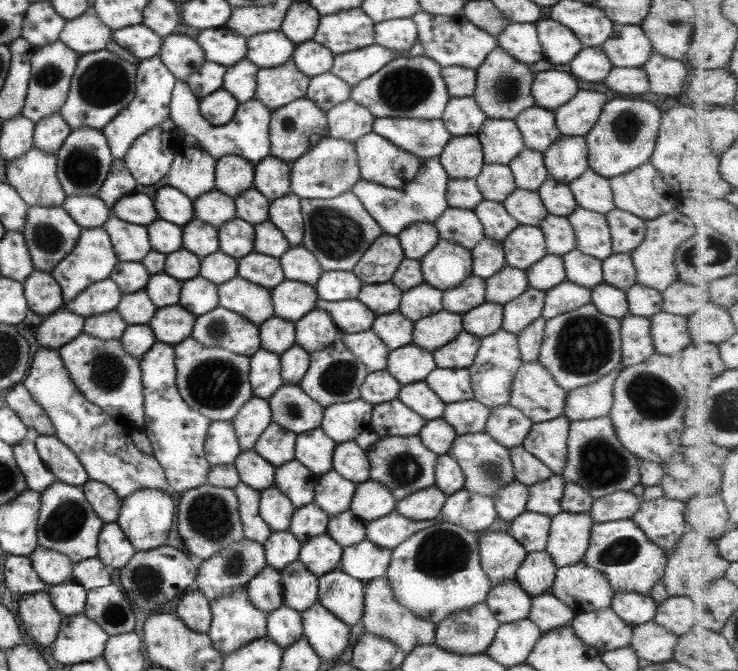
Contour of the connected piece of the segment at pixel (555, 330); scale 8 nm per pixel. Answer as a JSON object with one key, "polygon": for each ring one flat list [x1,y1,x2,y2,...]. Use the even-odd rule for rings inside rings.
{"polygon":[[590,302,547,319,538,361,565,392,595,382,620,362,620,320,597,312]]}

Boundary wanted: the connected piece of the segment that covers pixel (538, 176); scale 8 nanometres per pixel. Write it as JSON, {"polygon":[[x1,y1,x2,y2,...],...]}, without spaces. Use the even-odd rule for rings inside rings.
{"polygon":[[524,148,506,165,512,172,517,189,536,191,548,177,543,164,543,153,531,149]]}

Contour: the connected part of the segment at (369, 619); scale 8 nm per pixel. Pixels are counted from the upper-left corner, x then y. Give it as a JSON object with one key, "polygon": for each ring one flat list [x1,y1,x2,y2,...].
{"polygon":[[385,575,371,579,364,585,364,607,362,624,365,631,373,636,378,636,399,647,407,654,412,648,419,645,433,644,435,624,420,619,393,599,389,581]]}

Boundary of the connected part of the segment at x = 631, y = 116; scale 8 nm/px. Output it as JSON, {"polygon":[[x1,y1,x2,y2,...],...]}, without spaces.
{"polygon":[[613,98,605,102,595,124,583,136,587,145,588,168,610,179,647,163,655,146,661,115,651,102,643,100]]}

